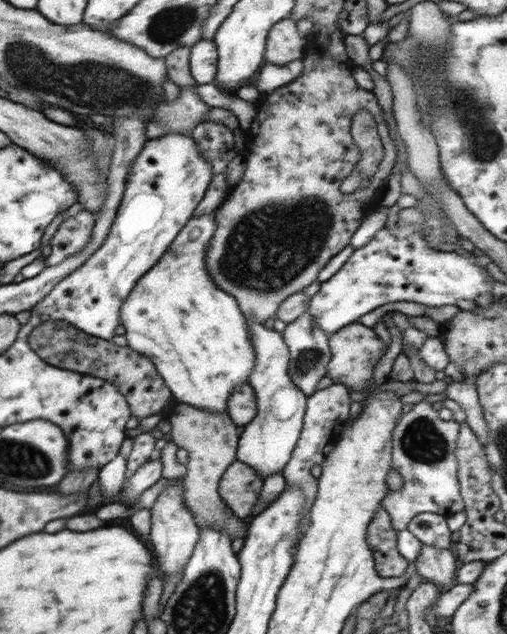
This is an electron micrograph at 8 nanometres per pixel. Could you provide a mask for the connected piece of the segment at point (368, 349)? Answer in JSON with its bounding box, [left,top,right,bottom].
[326,322,388,392]

